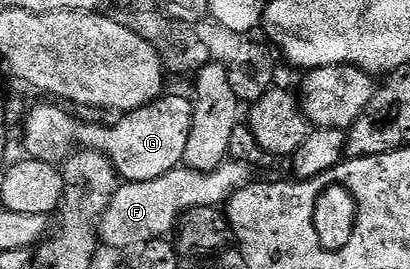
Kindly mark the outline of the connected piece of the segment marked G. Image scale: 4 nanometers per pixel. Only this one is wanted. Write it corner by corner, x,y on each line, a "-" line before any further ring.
163,94
143,108
125,113
115,124
89,124
65,112
61,103
46,103
50,104
31,107
20,128
22,144
26,147
25,155
31,160
58,166
75,150
102,152
114,163
119,177
126,182
148,182
152,178
160,178
184,161
188,134
192,130
194,105
182,96

